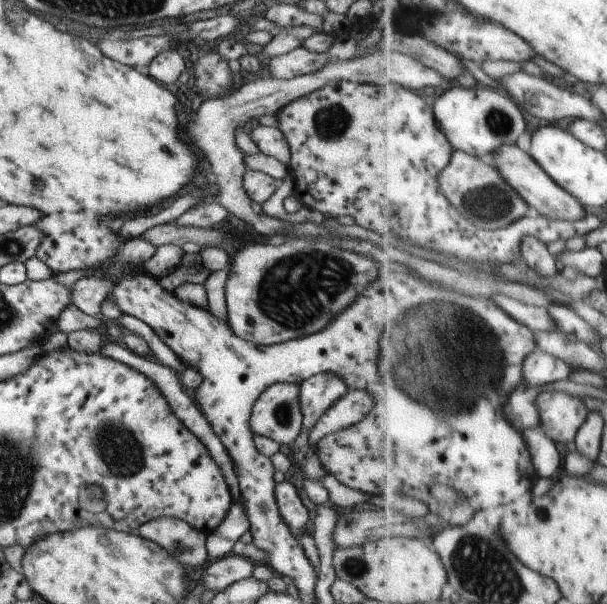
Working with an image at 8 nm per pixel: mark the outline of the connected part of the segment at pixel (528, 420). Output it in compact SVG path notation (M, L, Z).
M517 388L507 397L503 413L507 421L518 431L538 427L541 416L537 409L537 398L543 389Z

